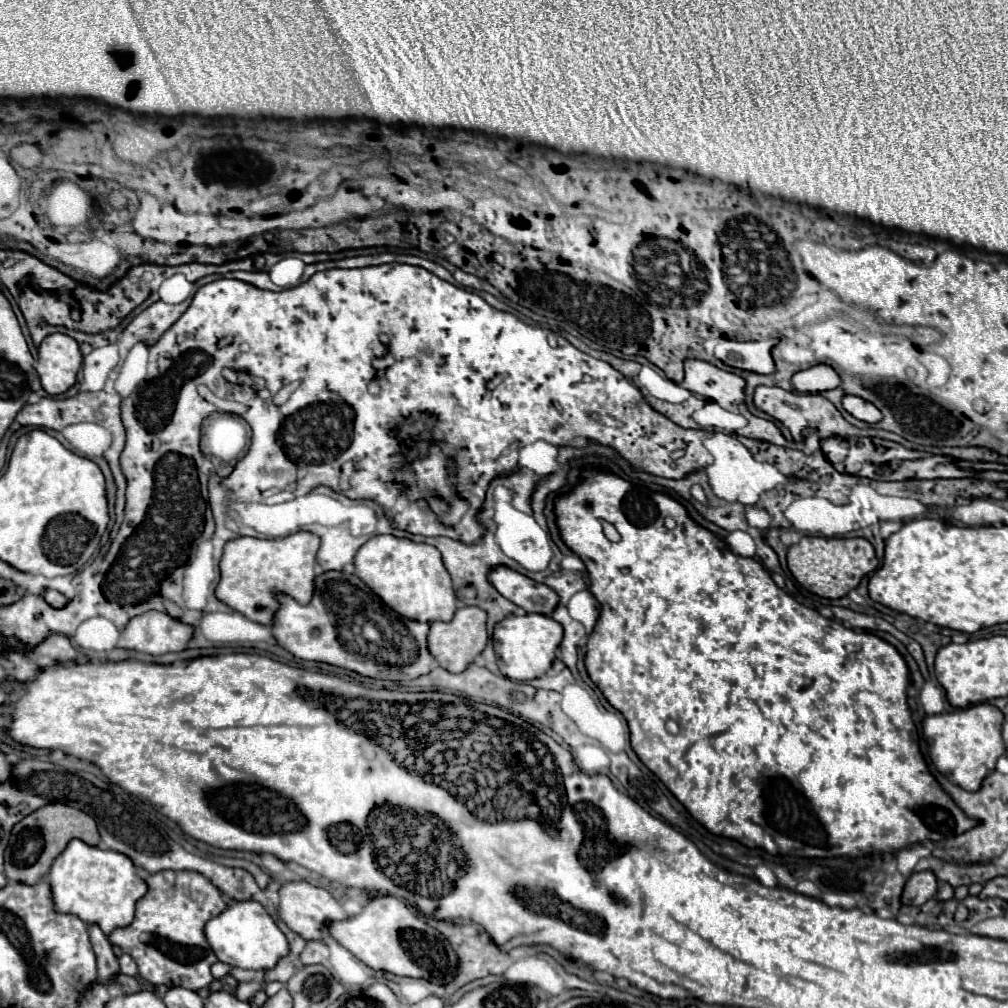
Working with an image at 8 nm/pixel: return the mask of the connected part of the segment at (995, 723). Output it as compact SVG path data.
M975 704L965 710L927 716L923 722L923 734L929 742L931 760L937 770L965 790L979 790L989 772L995 770L997 758L1007 752L1001 734L1003 720L1003 712L991 704Z

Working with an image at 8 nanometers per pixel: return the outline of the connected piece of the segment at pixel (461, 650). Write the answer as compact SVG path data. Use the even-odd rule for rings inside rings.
M465 606L455 612L455 618L451 622L433 622L429 630L429 652L437 660L441 668L445 668L451 674L463 672L473 660L485 650L489 642L487 634L487 612L477 606Z

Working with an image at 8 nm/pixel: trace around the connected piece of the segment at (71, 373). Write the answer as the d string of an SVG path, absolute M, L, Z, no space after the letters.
M55 332L41 342L35 370L43 390L51 396L57 396L75 384L81 364L83 354L77 348L77 342L67 334Z

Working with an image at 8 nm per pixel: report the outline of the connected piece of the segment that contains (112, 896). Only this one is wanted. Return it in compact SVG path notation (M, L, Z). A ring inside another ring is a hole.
M71 840L57 856L47 874L47 882L57 912L73 914L85 924L97 924L105 936L115 928L125 928L133 922L135 902L147 892L147 884L137 876L137 868L127 856L113 850L99 850L81 840Z

